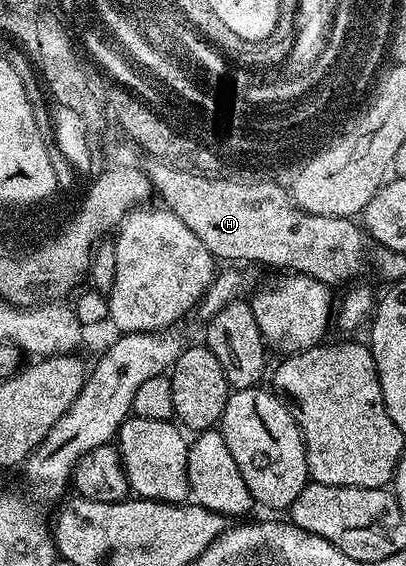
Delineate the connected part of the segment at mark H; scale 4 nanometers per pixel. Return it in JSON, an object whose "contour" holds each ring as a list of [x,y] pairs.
{"contour":[[[150,159],[144,165],[152,189],[161,194],[160,203],[168,211],[174,212],[207,246],[207,250],[218,261],[221,260],[254,260],[257,264],[274,264],[281,270],[292,270],[302,276],[310,276],[330,286],[341,284],[344,280],[353,280],[365,268],[369,252],[365,249],[367,236],[360,227],[353,225],[352,219],[343,216],[320,216],[305,212],[293,203],[292,197],[285,188],[273,181],[225,180],[223,177],[202,175],[199,172],[175,170],[171,165],[155,162]]]}

